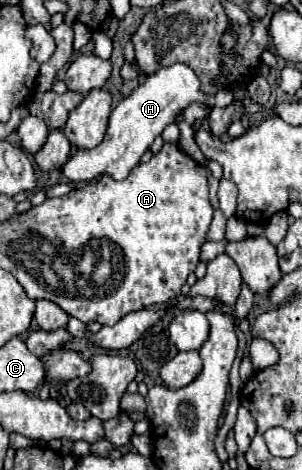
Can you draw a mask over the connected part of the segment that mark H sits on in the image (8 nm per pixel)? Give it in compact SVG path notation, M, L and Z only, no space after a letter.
M172 64L168 68L158 70L156 74L148 76L144 84L140 84L126 100L122 100L110 114L110 126L106 130L104 140L88 150L78 148L74 156L62 166L62 174L70 182L90 182L98 176L108 174L112 180L124 180L128 172L138 164L142 154L150 148L156 134L162 134L162 130L174 122L176 114L186 108L192 102L201 102L209 107L223 108L231 104L233 94L229 89L219 90L215 95L208 96L200 92L200 80L186 64Z

